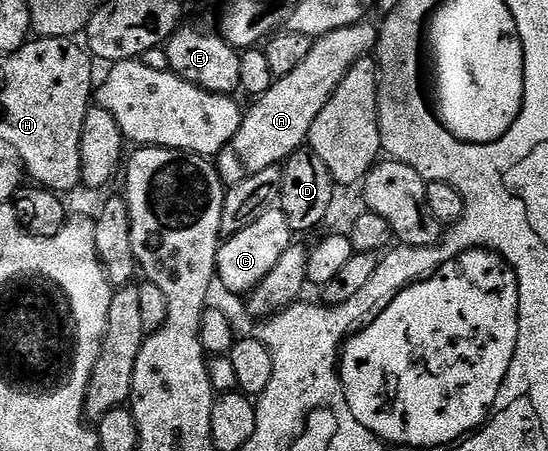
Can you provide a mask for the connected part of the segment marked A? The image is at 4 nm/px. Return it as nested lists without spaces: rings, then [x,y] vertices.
[[[363,21],[348,29],[336,29],[336,33],[328,33],[324,37],[314,40],[312,53],[308,53],[308,57],[294,72],[275,78],[272,89],[268,89],[268,93],[257,96],[251,102],[254,104],[248,107],[243,114],[242,124],[236,137],[232,137],[232,141],[227,147],[216,156],[218,176],[222,178],[227,188],[236,186],[240,181],[244,181],[264,169],[285,164],[292,152],[299,150],[309,140],[312,121],[316,121],[316,117],[320,117],[320,109],[324,109],[324,105],[328,105],[332,93],[336,93],[340,81],[344,81],[348,69],[352,69],[354,62],[367,58],[377,48],[379,34],[377,26],[374,28],[370,21]]]

